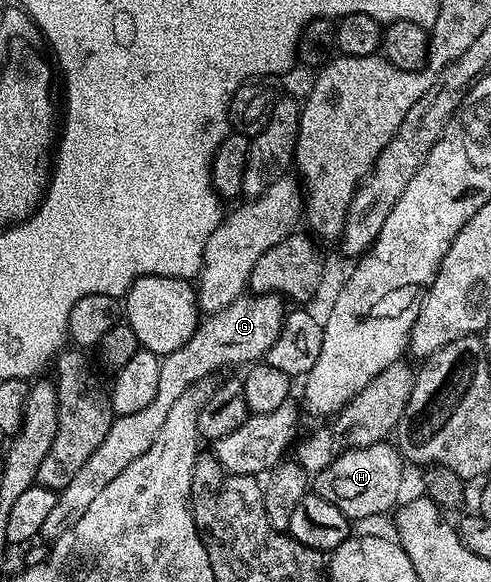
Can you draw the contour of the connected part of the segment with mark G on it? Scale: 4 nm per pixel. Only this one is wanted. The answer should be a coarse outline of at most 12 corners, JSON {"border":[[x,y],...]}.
{"border":[[244,295],[200,320],[160,360],[153,403],[112,420],[89,463],[58,490],[40,534],[89,511],[190,385],[266,355],[284,298]]}

